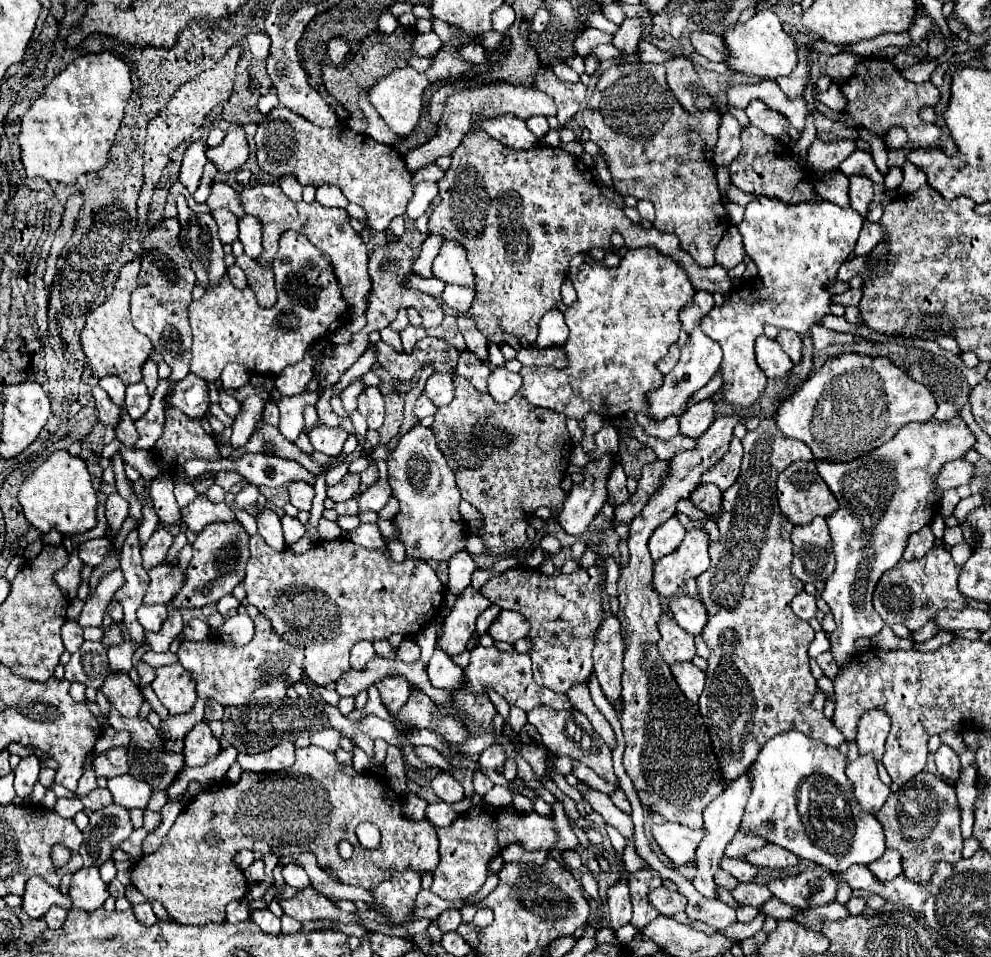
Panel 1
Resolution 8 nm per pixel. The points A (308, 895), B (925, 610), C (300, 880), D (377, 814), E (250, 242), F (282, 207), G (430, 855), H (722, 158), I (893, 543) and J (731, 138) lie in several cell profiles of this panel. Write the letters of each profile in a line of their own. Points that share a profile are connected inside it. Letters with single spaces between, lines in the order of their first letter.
A
B
C
D G
E
F
H J
I

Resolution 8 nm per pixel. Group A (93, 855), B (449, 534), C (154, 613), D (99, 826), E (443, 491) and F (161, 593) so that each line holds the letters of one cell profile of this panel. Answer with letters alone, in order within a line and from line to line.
A D
B E
C
F

